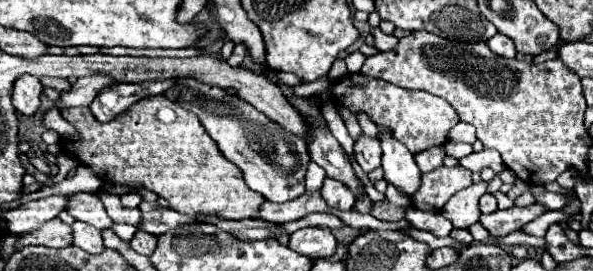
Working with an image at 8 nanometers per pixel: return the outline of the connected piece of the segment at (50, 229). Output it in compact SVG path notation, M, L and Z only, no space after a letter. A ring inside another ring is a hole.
M59 218L45 222L39 230L27 232L21 236L21 240L17 242L17 250L27 246L27 244L41 244L41 246L53 246L53 248L63 248L67 244L71 244L71 228L67 224L63 224Z

